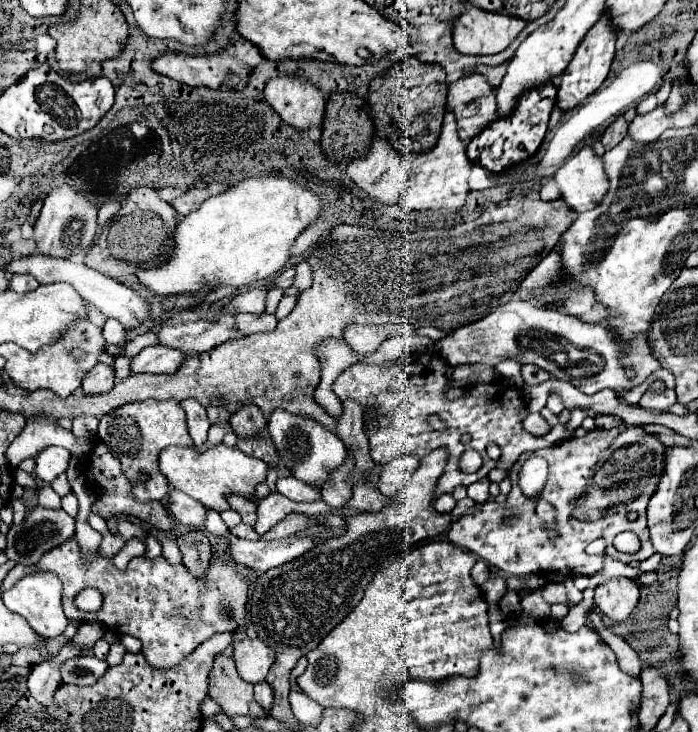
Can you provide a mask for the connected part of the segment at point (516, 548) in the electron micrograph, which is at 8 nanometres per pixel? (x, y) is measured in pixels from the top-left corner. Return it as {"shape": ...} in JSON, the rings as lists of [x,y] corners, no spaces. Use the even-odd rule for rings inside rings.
{"shape":[[[617,425],[613,429],[593,429],[589,431],[587,435],[583,437],[571,437],[571,439],[565,439],[553,447],[547,447],[547,449],[537,449],[533,451],[533,455],[537,457],[543,457],[547,459],[549,463],[549,477],[547,477],[547,483],[539,495],[539,499],[545,499],[549,503],[553,503],[553,507],[557,509],[557,533],[551,533],[547,531],[541,521],[535,517],[535,505],[537,505],[537,499],[531,499],[531,497],[525,497],[523,491],[519,489],[519,469],[521,469],[521,463],[515,463],[511,467],[511,483],[513,483],[513,489],[511,493],[507,495],[507,501],[505,501],[505,509],[507,511],[487,511],[489,517],[485,517],[485,511],[477,511],[477,505],[475,509],[469,513],[469,515],[463,515],[459,519],[453,521],[451,529],[449,529],[449,541],[455,543],[455,545],[463,545],[465,549],[477,553],[481,559],[485,559],[487,563],[491,563],[493,567],[505,571],[505,573],[511,573],[511,575],[517,575],[517,577],[527,577],[527,575],[553,575],[553,573],[559,573],[559,575],[589,575],[589,573],[595,573],[597,569],[601,569],[603,565],[603,553],[623,561],[623,563],[631,563],[631,561],[643,561],[647,557],[651,557],[655,551],[651,547],[651,541],[649,541],[649,529],[647,529],[647,521],[645,521],[645,509],[647,509],[647,503],[651,499],[651,495],[655,493],[657,489],[657,483],[661,481],[661,475],[663,475],[663,469],[665,469],[665,455],[667,455],[667,447],[659,441],[657,435],[653,433],[647,433],[643,427],[639,425]],[[621,443],[649,443],[649,447],[653,447],[653,451],[657,451],[657,471],[653,471],[653,475],[649,475],[649,485],[645,487],[645,491],[639,495],[639,497],[631,497],[627,501],[621,501],[621,503],[615,503],[611,507],[605,507],[605,509],[595,509],[593,511],[593,517],[589,517],[589,513],[575,513],[575,501],[585,495],[585,487],[587,483],[593,481],[593,475],[599,471],[599,467],[613,455],[615,449],[621,447]],[[629,511],[637,511],[637,519],[635,521],[629,521],[627,519],[627,513]],[[505,515],[517,515],[517,521],[511,523],[511,525],[503,525],[501,519]],[[621,531],[633,531],[635,535],[639,535],[639,541],[641,541],[641,549],[633,555],[625,555],[625,553],[619,553],[615,547],[613,547],[613,539],[615,535],[619,535]],[[597,541],[603,541],[599,549],[595,549],[593,545]]]}

